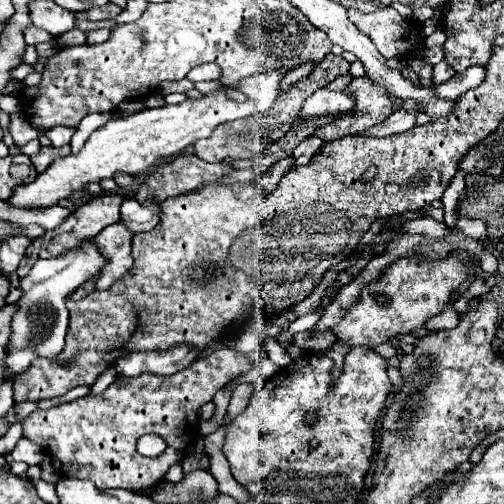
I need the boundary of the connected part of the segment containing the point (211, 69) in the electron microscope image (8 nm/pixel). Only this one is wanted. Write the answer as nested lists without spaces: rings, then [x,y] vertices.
[[[216,64],[196,66],[196,70],[192,70],[188,74],[188,80],[192,80],[194,84],[196,82],[204,82],[204,80],[218,80],[218,78],[220,78],[220,68]]]

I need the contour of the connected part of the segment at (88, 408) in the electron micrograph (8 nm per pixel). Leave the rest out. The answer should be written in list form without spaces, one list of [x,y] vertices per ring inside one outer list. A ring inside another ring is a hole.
[[[218,348],[172,376],[144,374],[136,380],[114,380],[98,396],[84,396],[50,410],[36,410],[22,422],[24,436],[38,444],[54,460],[60,460],[62,478],[90,480],[98,490],[150,488],[164,478],[172,464],[184,458],[198,428],[198,408],[212,402],[214,394],[226,382],[248,372],[250,368],[252,364],[248,354],[238,354],[232,348]],[[142,434],[162,436],[168,448],[158,458],[140,456],[136,452],[136,440]]]

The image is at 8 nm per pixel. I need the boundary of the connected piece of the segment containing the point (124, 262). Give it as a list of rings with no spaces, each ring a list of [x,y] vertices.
[[[118,220],[118,222],[106,226],[94,238],[94,242],[96,242],[100,254],[106,258],[106,264],[96,282],[96,288],[108,290],[116,280],[120,280],[132,268],[132,256],[130,256],[132,232],[128,230],[124,220]]]

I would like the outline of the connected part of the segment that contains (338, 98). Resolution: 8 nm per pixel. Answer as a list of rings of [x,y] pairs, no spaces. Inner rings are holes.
[[[342,74],[328,86],[316,90],[302,108],[300,116],[308,116],[310,120],[320,120],[318,126],[328,124],[328,116],[334,116],[336,112],[348,112],[354,104],[352,96],[348,96],[346,88],[354,80],[352,74]],[[318,116],[318,118],[316,118]]]

